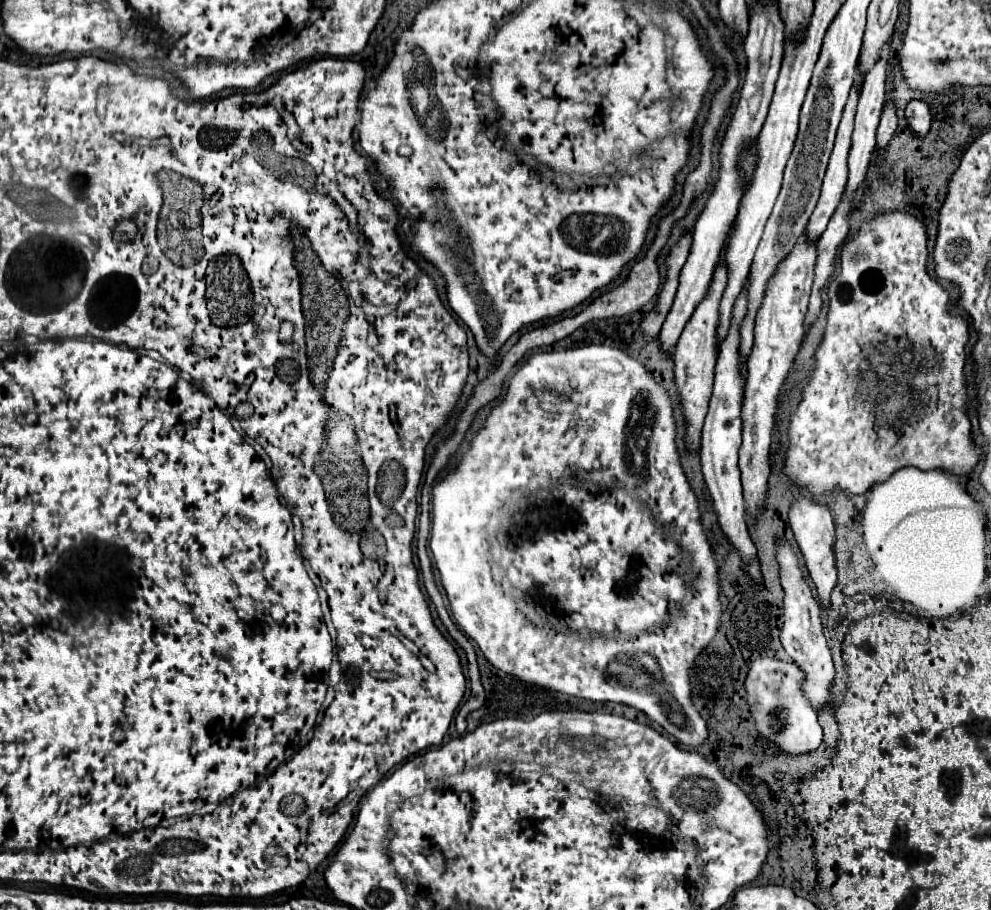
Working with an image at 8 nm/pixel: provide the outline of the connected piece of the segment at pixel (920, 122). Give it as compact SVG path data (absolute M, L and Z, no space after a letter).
M910 100L906 106L906 120L910 124L910 128L914 130L914 134L924 136L930 128L930 110L926 106L926 102L922 100Z

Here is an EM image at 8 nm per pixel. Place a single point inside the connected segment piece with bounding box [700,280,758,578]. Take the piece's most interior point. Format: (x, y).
(722, 435)

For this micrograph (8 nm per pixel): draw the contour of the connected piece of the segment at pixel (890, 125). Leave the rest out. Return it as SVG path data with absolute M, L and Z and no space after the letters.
M888 102L888 104L884 106L884 110L882 110L882 120L880 120L880 126L878 126L878 138L876 138L878 142L876 142L876 144L878 144L880 150L888 146L888 142L890 142L894 130L896 130L896 126L898 126L896 106L894 106L892 102Z

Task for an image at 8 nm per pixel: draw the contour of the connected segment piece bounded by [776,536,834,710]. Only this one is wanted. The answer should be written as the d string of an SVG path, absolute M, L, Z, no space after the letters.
M776 536L776 560L780 566L780 582L786 592L784 598L784 628L780 634L782 646L786 654L804 670L806 674L806 696L812 700L812 706L818 710L822 704L830 700L830 686L834 682L834 666L828 642L822 632L822 620L820 620L820 606L816 598L812 596L812 588L804 580L804 572L798 564L798 556L794 554L790 542Z

